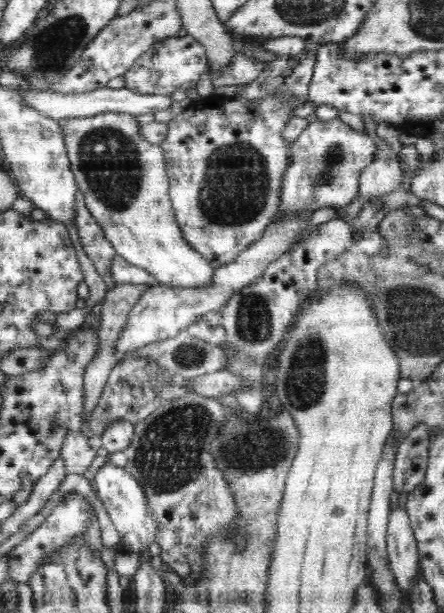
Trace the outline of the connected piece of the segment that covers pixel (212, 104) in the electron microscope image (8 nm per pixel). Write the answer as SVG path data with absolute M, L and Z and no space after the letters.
M304 48L299 63L292 69L282 85L258 101L233 98L221 101L216 95L194 100L188 109L176 115L168 124L168 135L162 143L166 171L169 179L169 198L181 227L183 238L213 264L215 268L231 262L237 255L254 243L265 232L282 203L282 179L290 163L290 142L282 136L283 127L290 119L293 98L309 100L309 85L317 62L317 51Z

